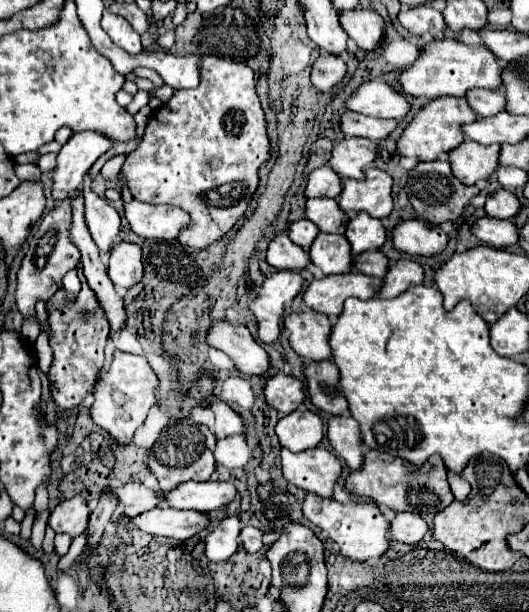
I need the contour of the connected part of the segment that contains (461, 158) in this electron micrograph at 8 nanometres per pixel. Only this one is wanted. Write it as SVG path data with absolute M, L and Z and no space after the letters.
M465 140L461 146L449 152L451 170L463 184L487 180L499 166L499 150L501 146L497 144L481 146L473 140Z

